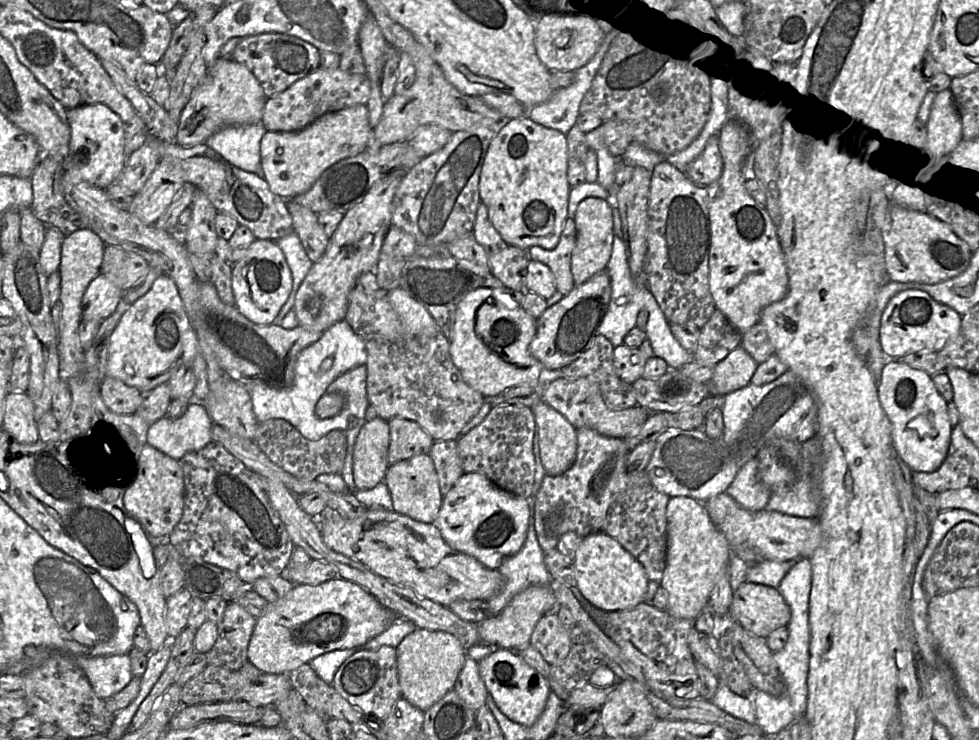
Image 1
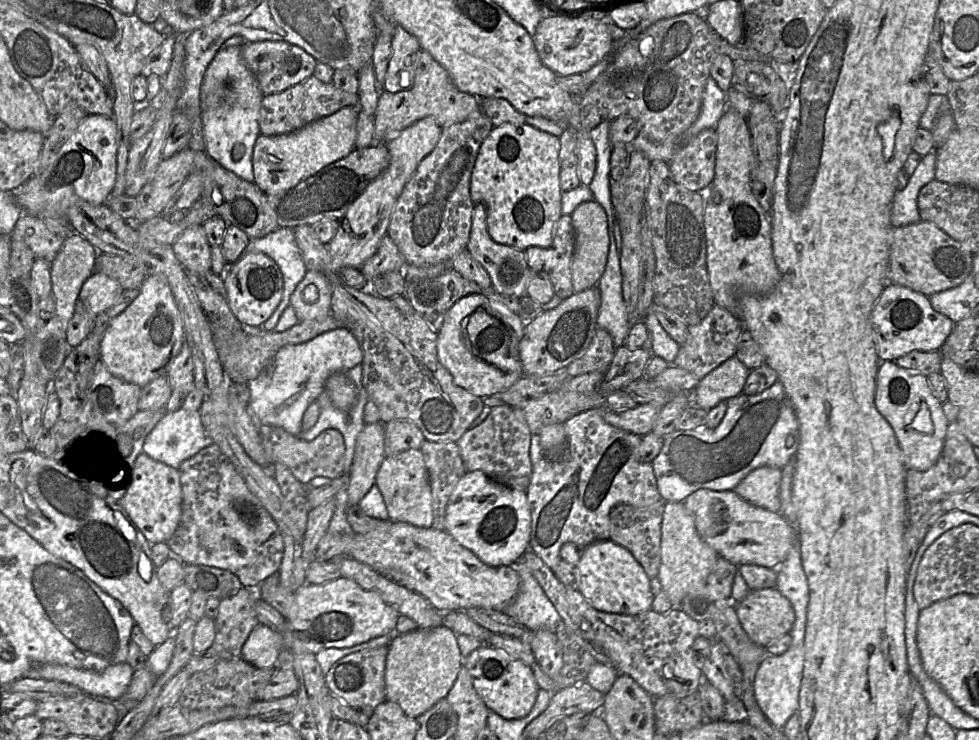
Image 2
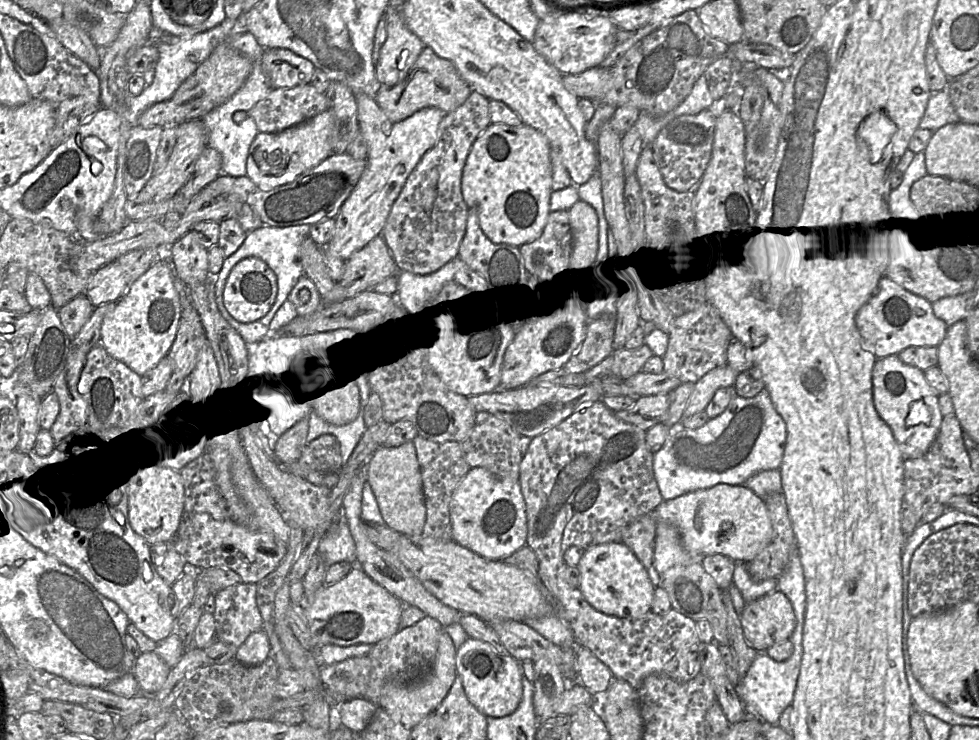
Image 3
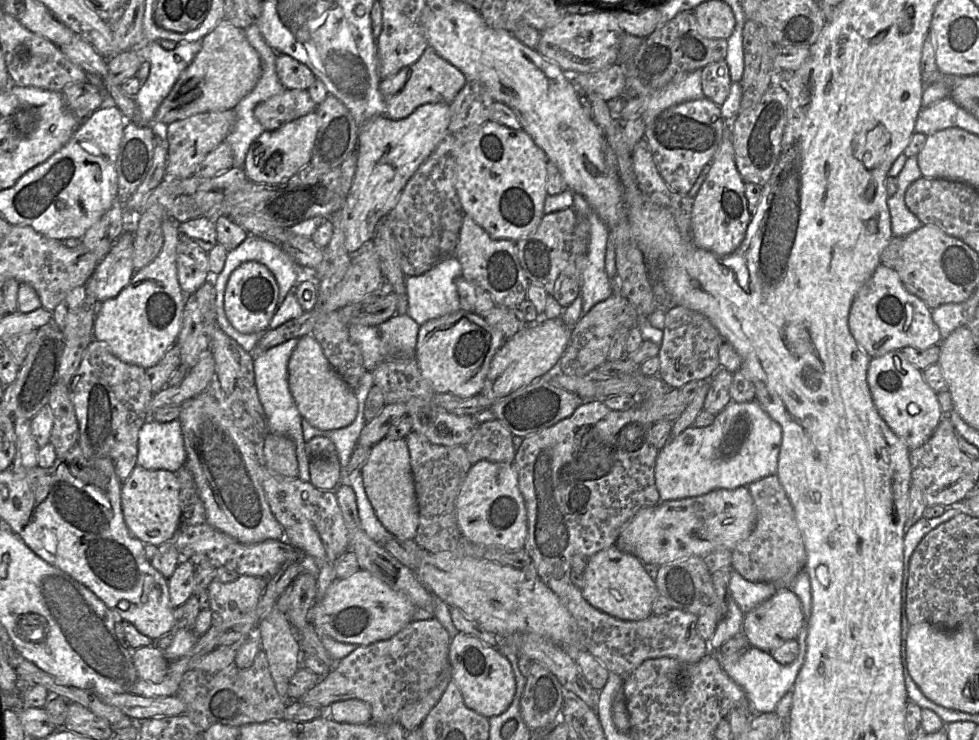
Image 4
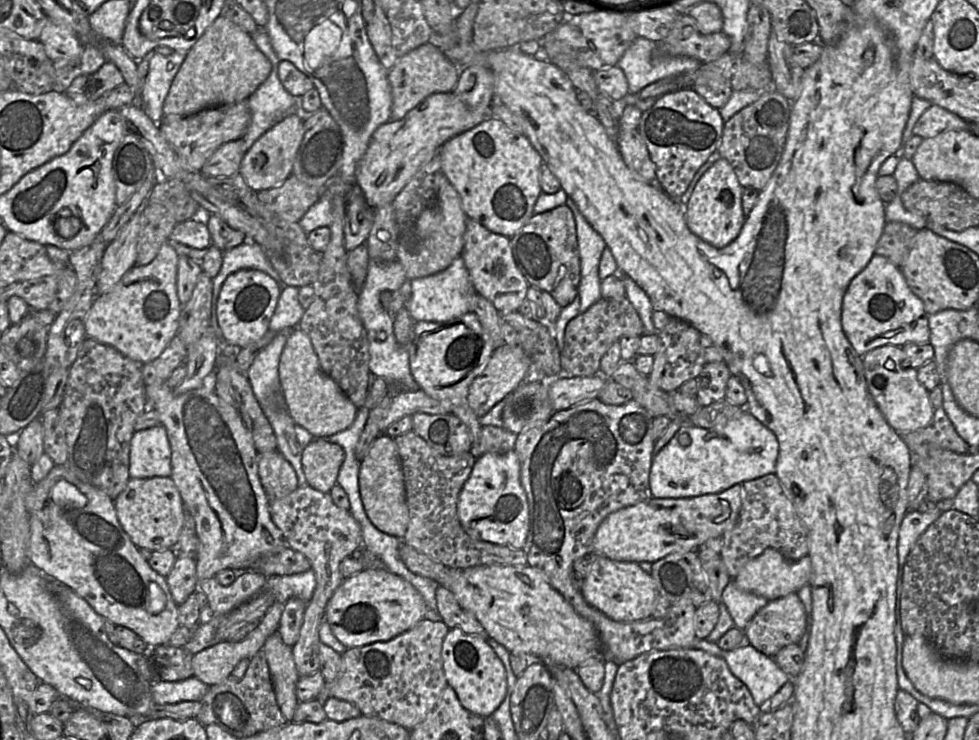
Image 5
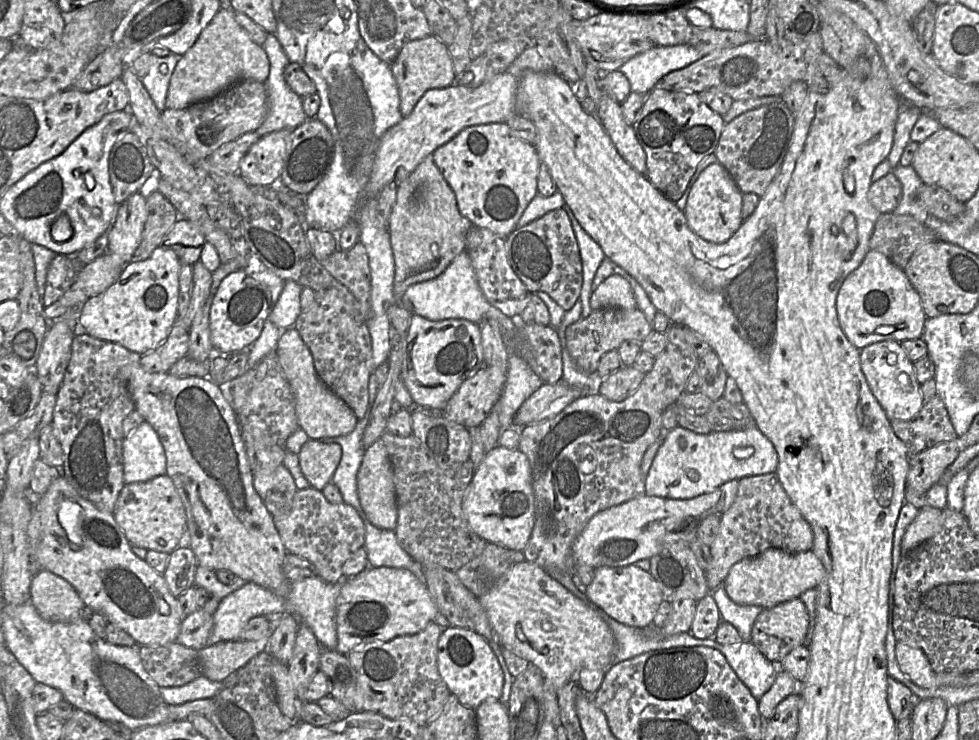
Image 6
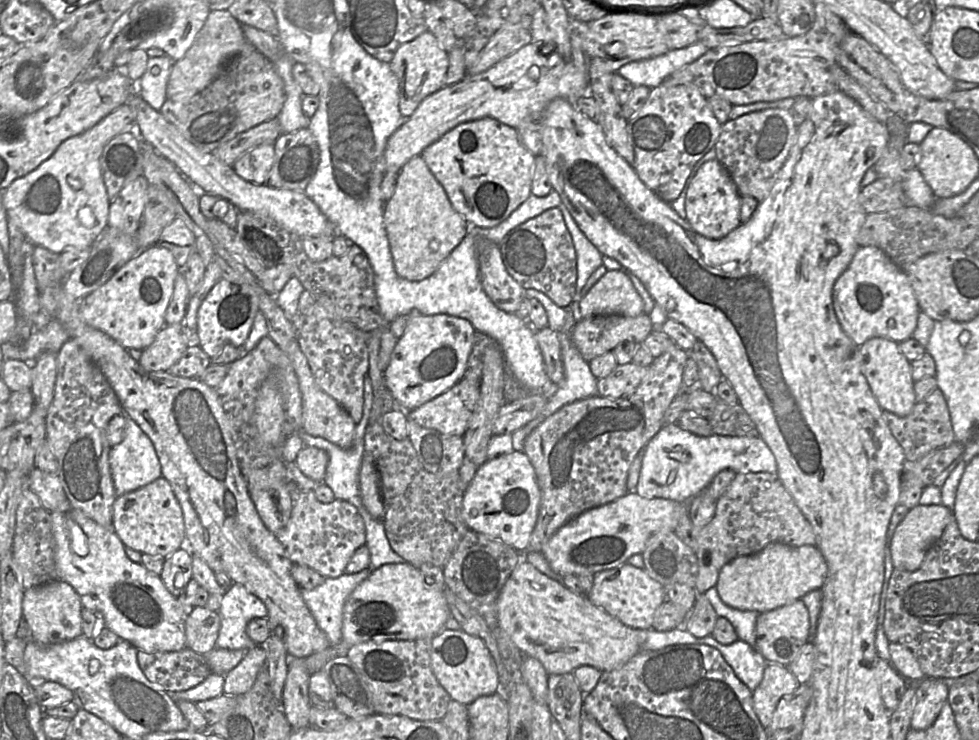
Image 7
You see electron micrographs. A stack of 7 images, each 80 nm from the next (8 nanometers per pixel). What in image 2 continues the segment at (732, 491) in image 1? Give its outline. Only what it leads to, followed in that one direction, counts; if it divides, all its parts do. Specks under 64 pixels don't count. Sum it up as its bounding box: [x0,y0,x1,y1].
[733,466,781,512]

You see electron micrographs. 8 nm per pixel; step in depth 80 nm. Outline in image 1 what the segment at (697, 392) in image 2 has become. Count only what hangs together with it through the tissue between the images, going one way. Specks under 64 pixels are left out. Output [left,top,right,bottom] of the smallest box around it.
[707,346,758,396]

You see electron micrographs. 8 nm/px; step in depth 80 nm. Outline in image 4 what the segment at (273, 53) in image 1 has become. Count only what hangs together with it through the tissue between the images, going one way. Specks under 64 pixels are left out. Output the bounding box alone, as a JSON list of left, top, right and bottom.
[276,54,316,90]

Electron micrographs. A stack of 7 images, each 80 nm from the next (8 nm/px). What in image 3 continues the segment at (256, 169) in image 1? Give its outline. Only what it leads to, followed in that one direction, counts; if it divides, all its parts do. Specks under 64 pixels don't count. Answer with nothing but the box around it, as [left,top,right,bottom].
[203,32,272,177]

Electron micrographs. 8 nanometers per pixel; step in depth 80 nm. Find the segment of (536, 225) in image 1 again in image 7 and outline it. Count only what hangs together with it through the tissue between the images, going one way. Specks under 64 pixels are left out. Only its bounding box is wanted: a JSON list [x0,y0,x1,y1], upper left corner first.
[420,118,535,226]

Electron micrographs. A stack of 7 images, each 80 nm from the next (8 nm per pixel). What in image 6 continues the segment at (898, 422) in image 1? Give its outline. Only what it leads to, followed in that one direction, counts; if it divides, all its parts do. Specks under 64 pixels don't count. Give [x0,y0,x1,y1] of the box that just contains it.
[860,341,924,421]

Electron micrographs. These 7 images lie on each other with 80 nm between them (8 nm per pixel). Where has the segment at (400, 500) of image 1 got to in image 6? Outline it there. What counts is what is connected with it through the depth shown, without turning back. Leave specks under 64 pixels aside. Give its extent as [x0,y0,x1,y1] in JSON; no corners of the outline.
[357,439,397,531]

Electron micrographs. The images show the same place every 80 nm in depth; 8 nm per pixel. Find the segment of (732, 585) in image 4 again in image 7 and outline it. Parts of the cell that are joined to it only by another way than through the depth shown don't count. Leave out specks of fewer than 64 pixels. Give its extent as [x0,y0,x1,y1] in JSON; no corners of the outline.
[703,587,760,648]

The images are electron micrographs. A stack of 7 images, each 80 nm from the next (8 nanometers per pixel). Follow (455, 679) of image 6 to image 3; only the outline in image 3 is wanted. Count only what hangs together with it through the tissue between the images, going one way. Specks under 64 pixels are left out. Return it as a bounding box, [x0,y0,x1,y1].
[456,638,523,717]

